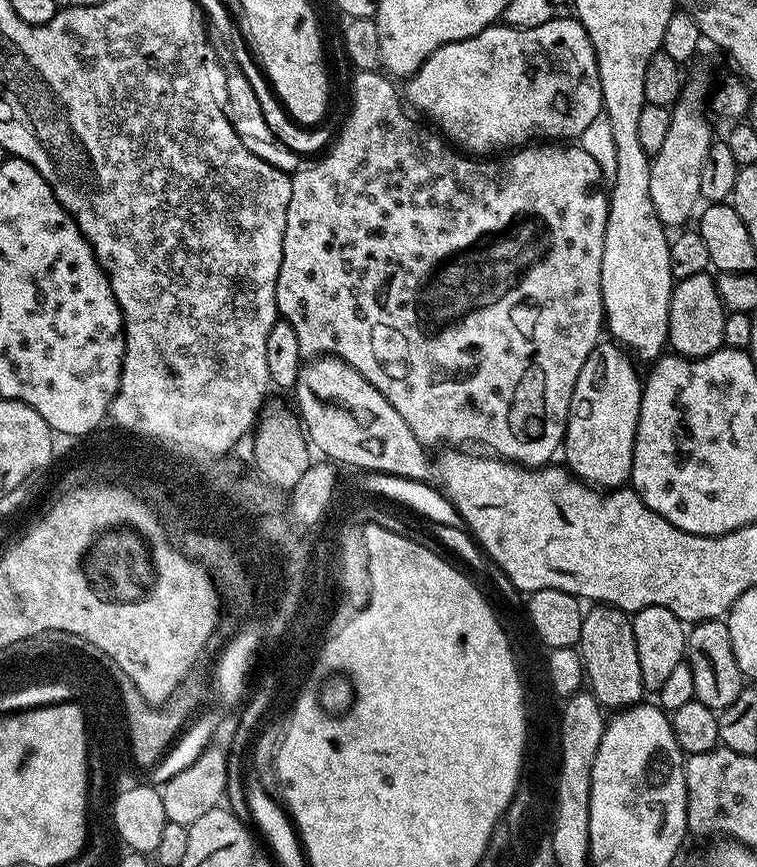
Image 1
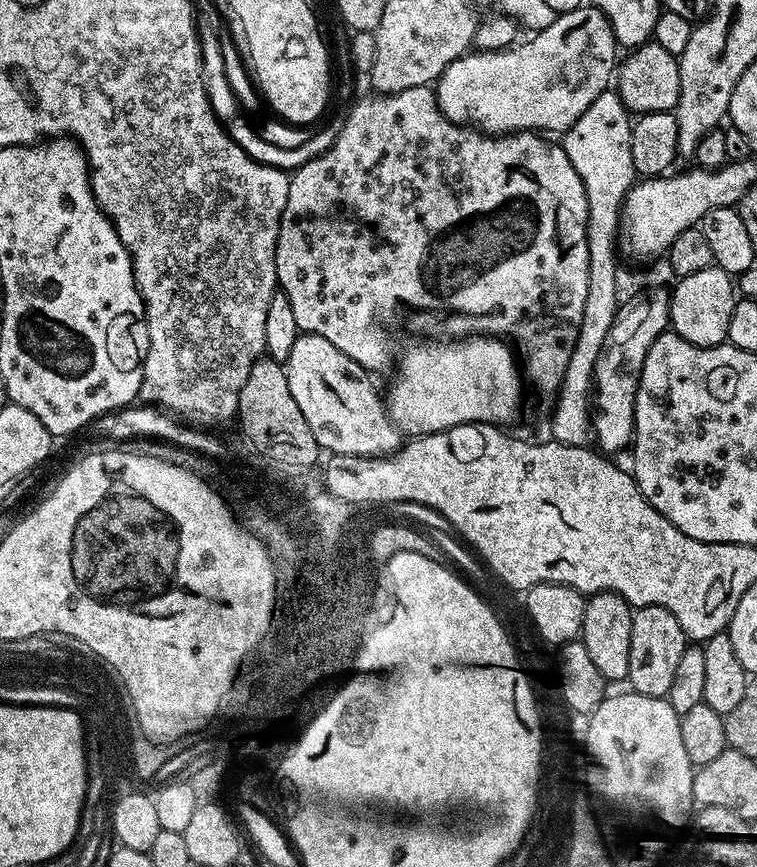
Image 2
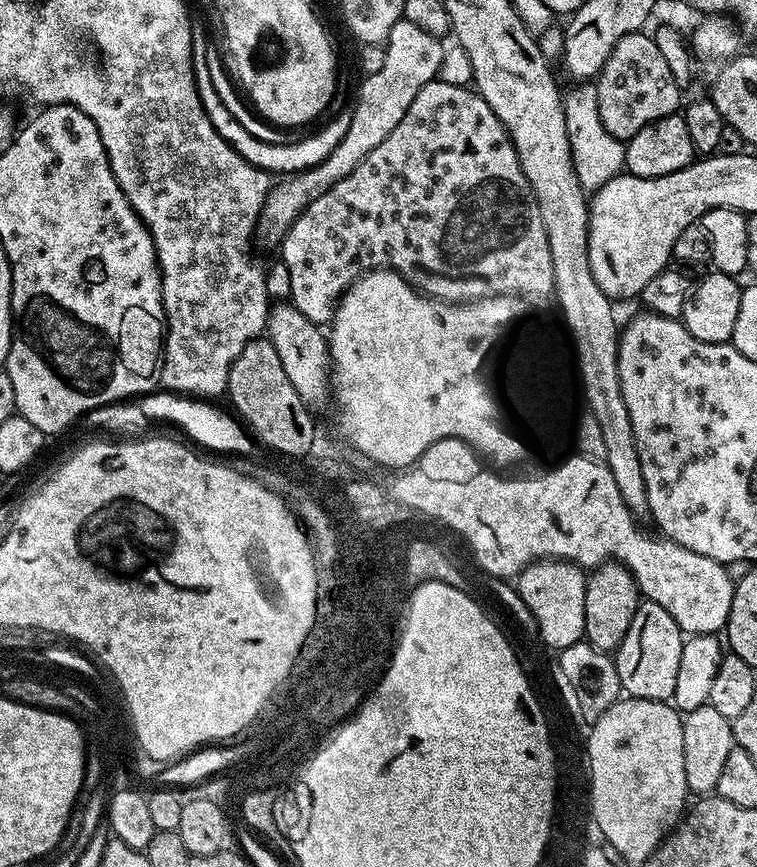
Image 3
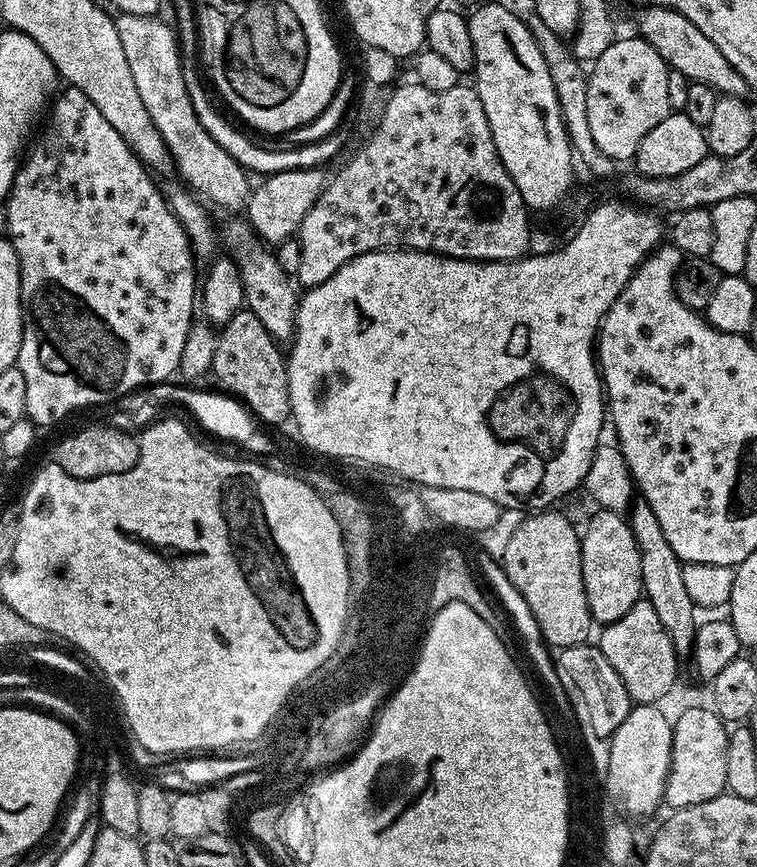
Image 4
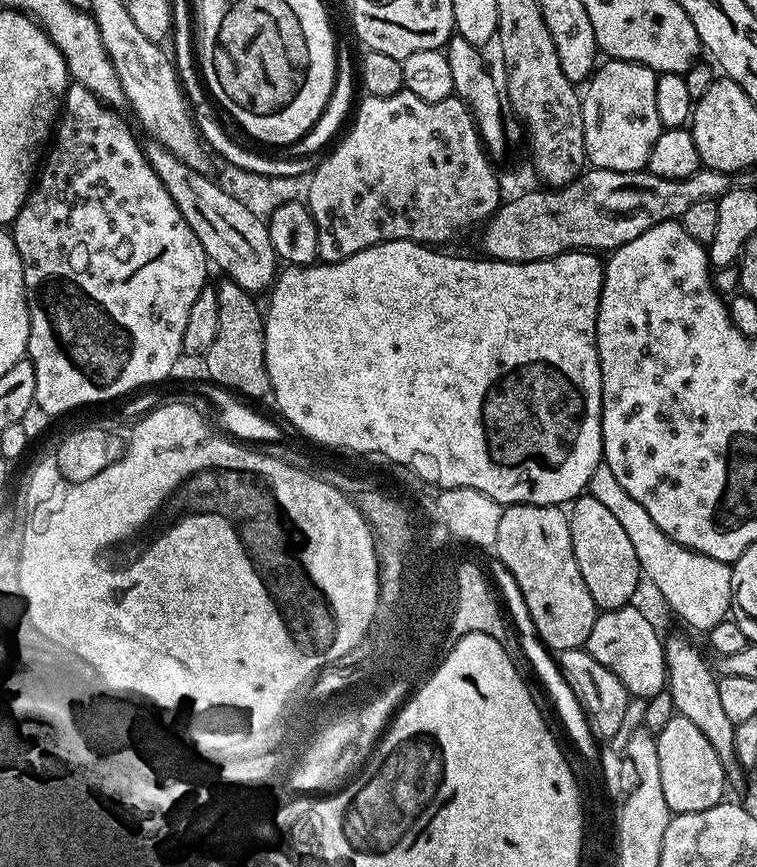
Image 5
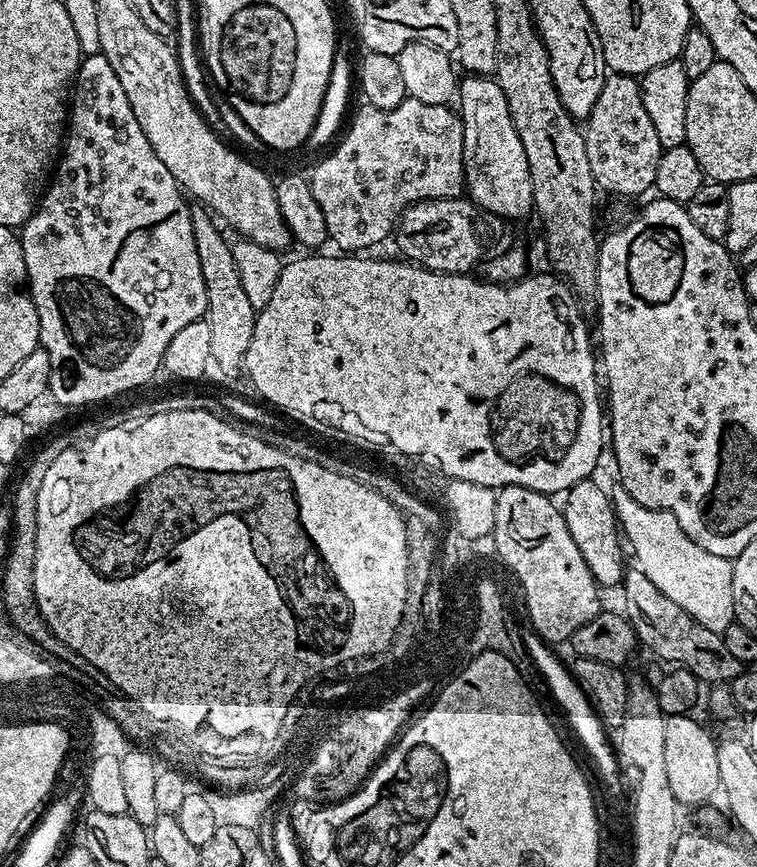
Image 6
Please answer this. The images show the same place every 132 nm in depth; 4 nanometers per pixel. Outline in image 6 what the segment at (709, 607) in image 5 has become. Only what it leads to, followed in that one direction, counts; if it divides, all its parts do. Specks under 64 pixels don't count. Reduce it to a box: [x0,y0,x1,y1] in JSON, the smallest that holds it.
[610,486,736,634]

